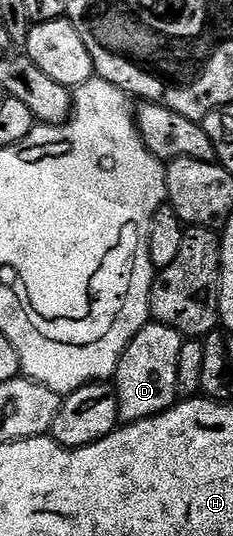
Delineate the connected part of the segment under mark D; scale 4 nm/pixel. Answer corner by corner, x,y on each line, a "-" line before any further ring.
150,323
143,326
139,335
123,351
117,364
115,388
121,421
132,423
154,417
173,408
178,400
179,351
182,336
166,325

